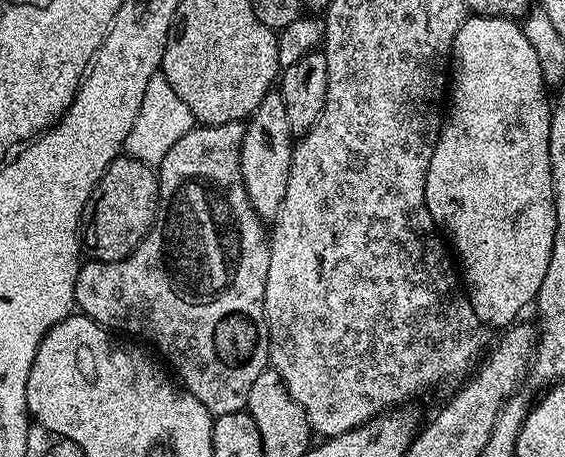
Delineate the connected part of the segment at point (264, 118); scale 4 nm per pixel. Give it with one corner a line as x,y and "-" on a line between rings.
277,92
269,93
251,113
251,117
246,119
239,157
247,199
260,219
274,219
279,213
281,200
285,200
285,184
289,180
292,149
293,135
283,98

